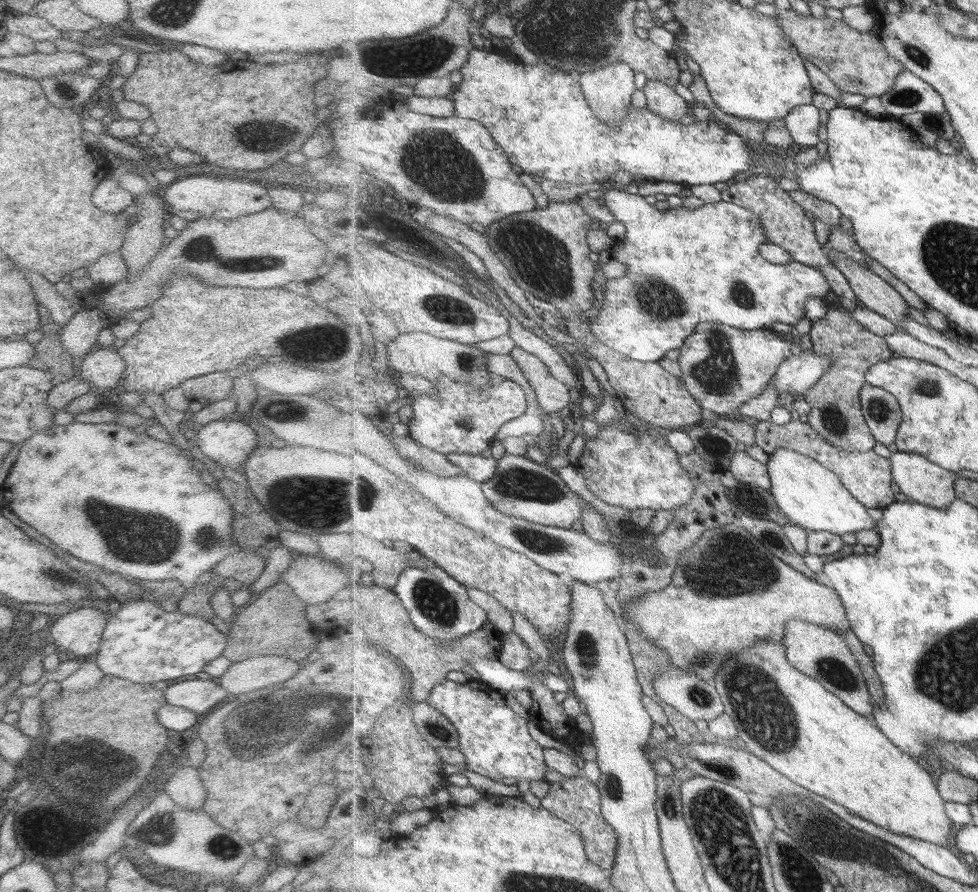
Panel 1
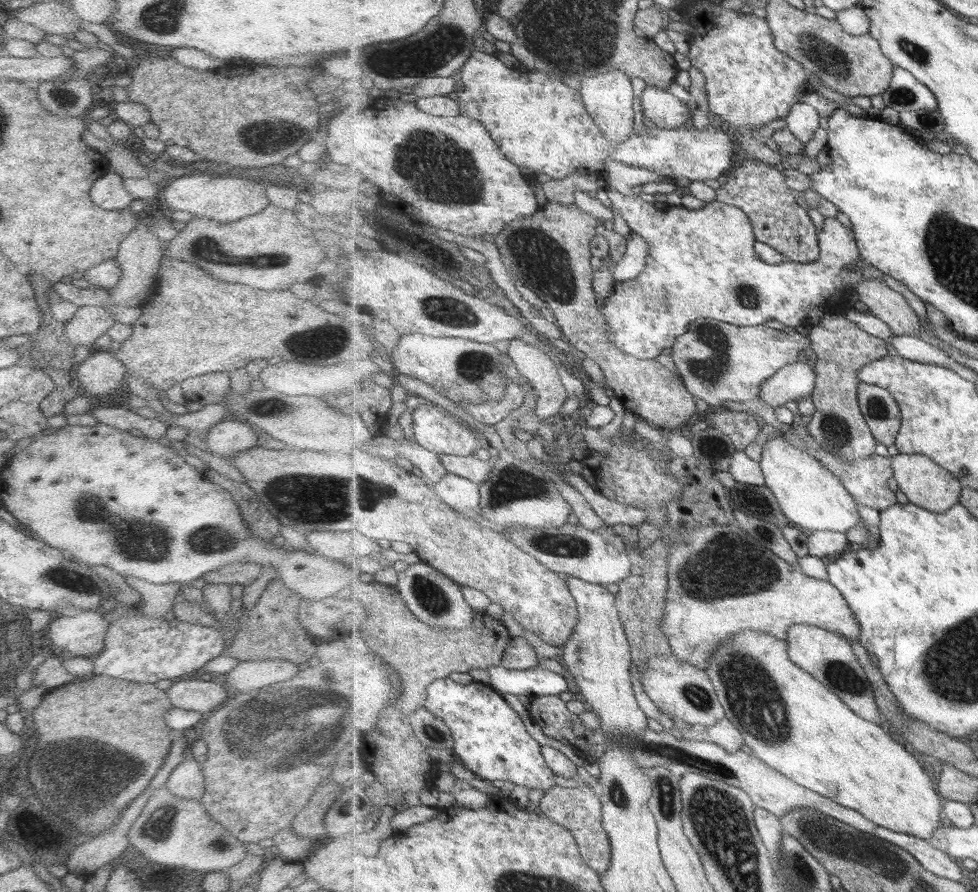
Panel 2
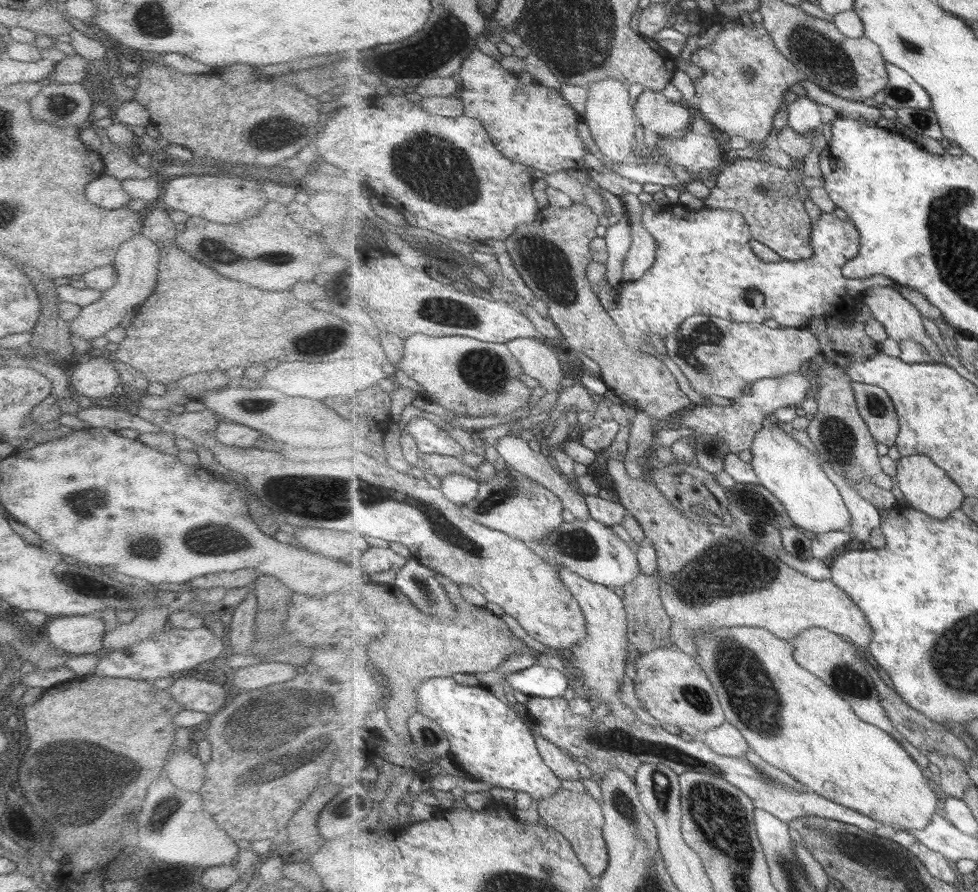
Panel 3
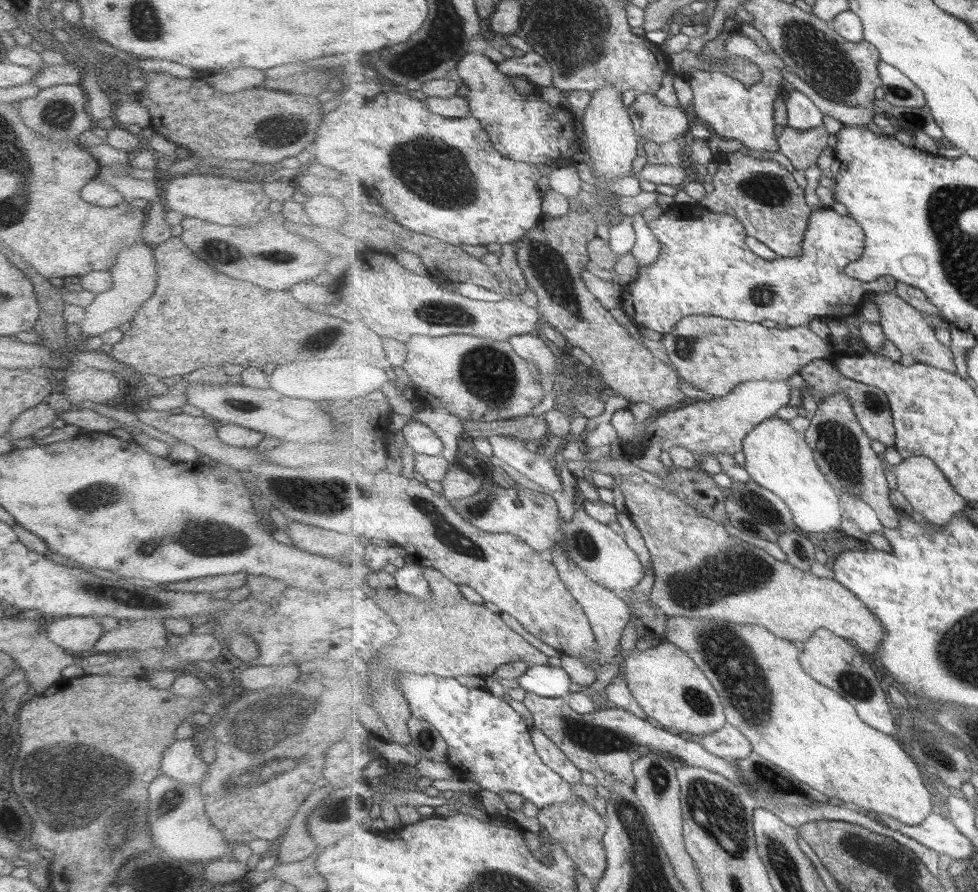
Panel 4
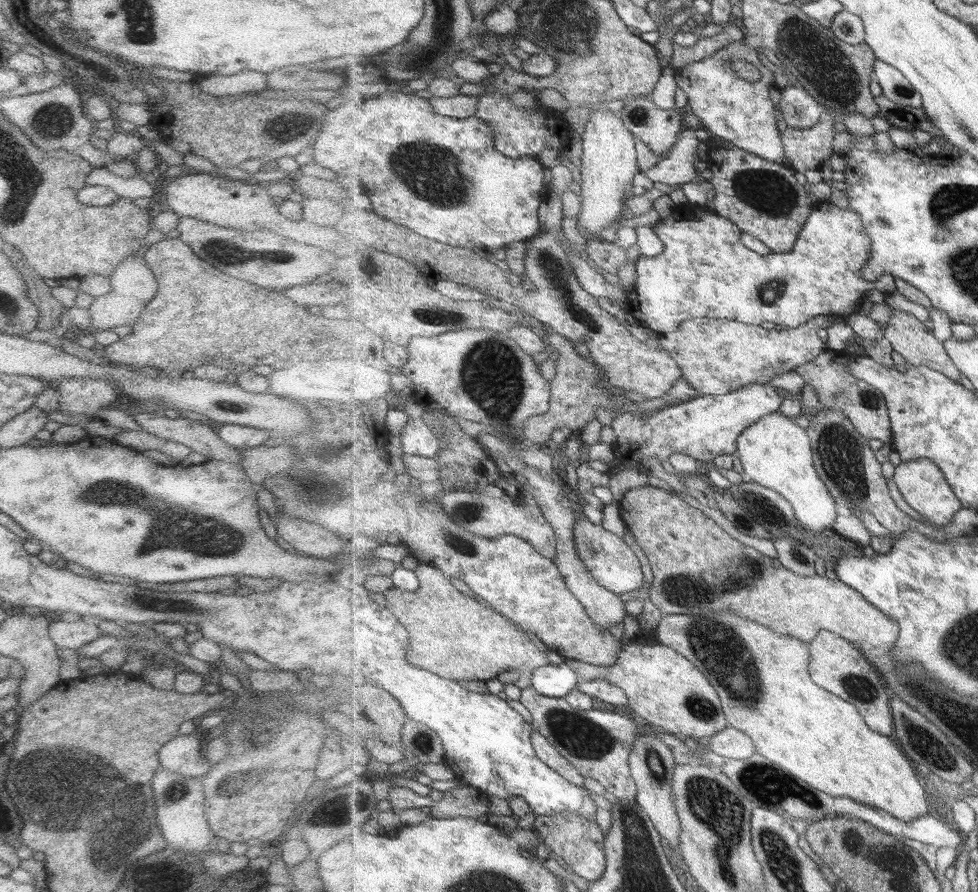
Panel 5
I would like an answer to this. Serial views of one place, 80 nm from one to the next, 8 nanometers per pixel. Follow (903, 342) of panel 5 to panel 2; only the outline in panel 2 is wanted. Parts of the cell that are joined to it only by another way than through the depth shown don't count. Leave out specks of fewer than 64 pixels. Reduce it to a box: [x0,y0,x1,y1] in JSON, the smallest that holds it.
[855,278,921,337]

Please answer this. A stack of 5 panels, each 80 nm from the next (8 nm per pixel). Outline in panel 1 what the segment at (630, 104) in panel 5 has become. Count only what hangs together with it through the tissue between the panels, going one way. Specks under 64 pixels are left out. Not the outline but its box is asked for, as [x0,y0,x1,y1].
[643,81,692,122]

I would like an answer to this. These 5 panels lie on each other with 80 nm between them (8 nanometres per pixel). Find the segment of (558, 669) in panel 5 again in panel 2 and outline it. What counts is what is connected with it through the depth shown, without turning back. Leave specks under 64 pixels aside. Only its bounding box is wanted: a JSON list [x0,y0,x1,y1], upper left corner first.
[487,664,569,698]

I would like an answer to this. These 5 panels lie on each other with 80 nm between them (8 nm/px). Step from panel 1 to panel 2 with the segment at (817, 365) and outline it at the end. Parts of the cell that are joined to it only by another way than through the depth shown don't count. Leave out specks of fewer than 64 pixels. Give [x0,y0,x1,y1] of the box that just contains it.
[759,360,817,409]

